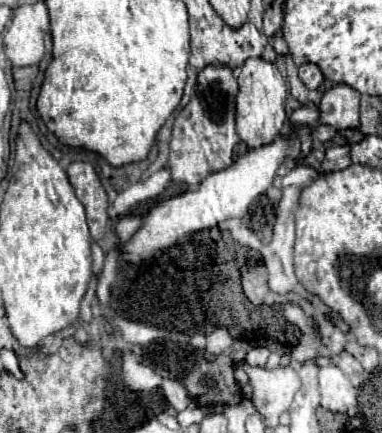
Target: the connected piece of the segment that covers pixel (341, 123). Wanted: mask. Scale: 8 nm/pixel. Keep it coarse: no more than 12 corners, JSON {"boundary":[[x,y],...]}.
{"boundary":[[333,85],[319,101],[319,123],[359,125],[359,93]]}

